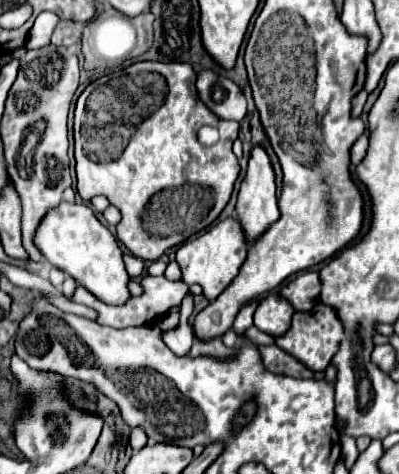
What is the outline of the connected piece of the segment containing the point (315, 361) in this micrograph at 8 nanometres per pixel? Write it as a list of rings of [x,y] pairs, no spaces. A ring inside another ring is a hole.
[[[316,303],[310,311],[294,313],[292,327],[284,335],[274,337],[274,343],[280,349],[284,349],[286,353],[290,353],[292,357],[296,357],[298,361],[302,361],[310,371],[318,373],[330,365],[332,355],[340,347],[340,337],[342,337],[342,325],[340,325],[340,319],[336,317],[334,309],[328,305]]]

